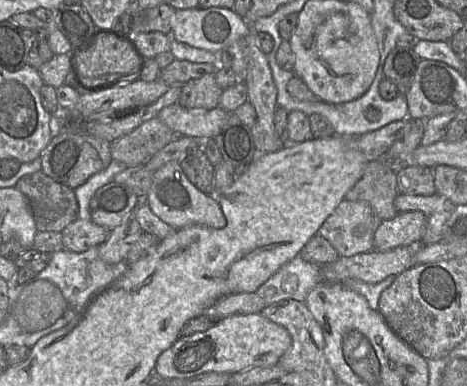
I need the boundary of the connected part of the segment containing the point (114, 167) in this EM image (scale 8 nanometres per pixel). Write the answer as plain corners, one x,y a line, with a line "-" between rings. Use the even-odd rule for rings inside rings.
113,159
106,169
92,175
84,184
74,189
80,219
91,221
89,203
92,196
99,188
114,181
114,176
125,168
124,163

